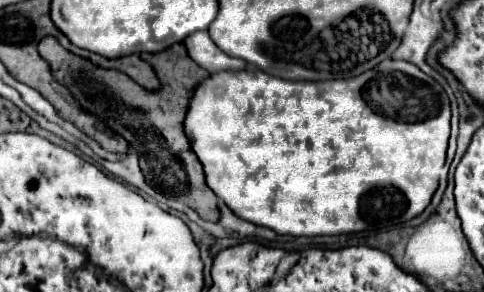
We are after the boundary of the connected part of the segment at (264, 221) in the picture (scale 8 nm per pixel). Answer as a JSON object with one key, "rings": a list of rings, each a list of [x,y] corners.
{"rings":[[[384,59],[376,69],[370,69],[352,79],[336,79],[336,81],[284,81],[272,77],[264,71],[224,71],[214,73],[210,79],[202,81],[192,97],[186,121],[186,135],[192,141],[192,149],[196,151],[200,163],[204,165],[208,187],[236,213],[240,219],[250,221],[260,227],[268,227],[278,235],[294,235],[294,237],[316,237],[316,235],[348,235],[374,229],[376,233],[392,229],[418,217],[428,205],[438,189],[438,173],[446,161],[446,147],[450,137],[450,101],[442,85],[426,75],[420,67],[408,61]]]}

